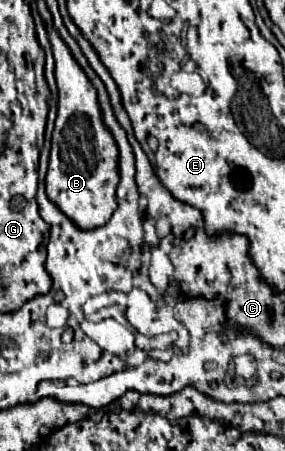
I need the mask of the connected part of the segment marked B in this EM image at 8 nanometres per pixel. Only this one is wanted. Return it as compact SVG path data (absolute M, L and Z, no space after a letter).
M48 24L46 28L54 52L54 74L58 84L58 116L52 134L46 194L80 230L94 230L104 226L116 210L116 186L120 180L118 146L102 122L94 86L72 58L68 46L54 26Z

